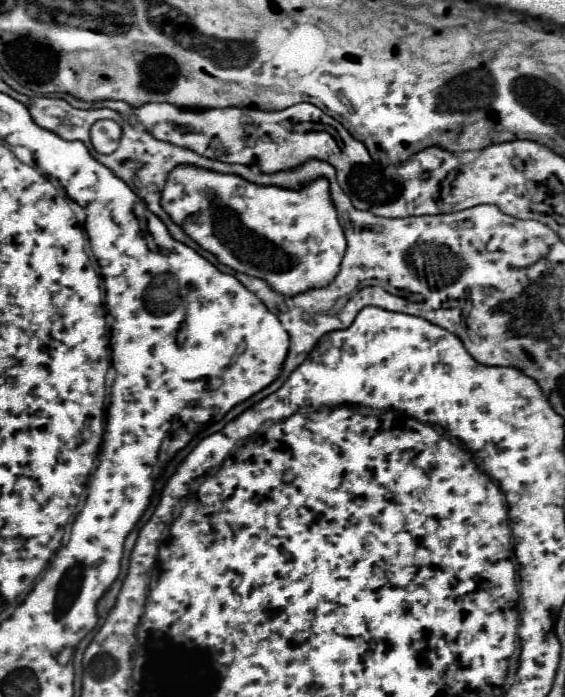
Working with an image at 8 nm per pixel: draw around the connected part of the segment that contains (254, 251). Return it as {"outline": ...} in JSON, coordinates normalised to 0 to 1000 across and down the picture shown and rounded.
{"outline":[[[319,237],[297,248],[283,291],[304,317],[319,323],[358,357],[382,366],[389,377],[442,397],[467,400],[496,423],[520,426],[549,415],[577,412],[602,389],[612,340],[584,283],[584,263],[577,254],[535,265],[531,274],[517,274],[485,265],[439,263],[421,251],[382,248],[347,237]]]}

